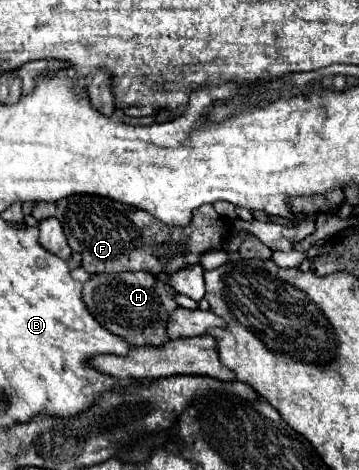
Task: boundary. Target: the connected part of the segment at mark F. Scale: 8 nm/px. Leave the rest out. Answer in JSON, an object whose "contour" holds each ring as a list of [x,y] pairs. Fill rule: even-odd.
{"contour":[[[86,194],[68,196],[60,202],[36,202],[32,216],[36,220],[44,220],[48,216],[58,218],[64,234],[68,236],[70,248],[82,254],[82,268],[90,274],[118,274],[138,270],[152,276],[174,274],[184,266],[198,264],[202,252],[222,248],[222,242],[228,238],[226,224],[212,206],[200,206],[200,210],[194,210],[192,222],[184,228],[164,226],[144,210],[126,206],[110,198]]]}

